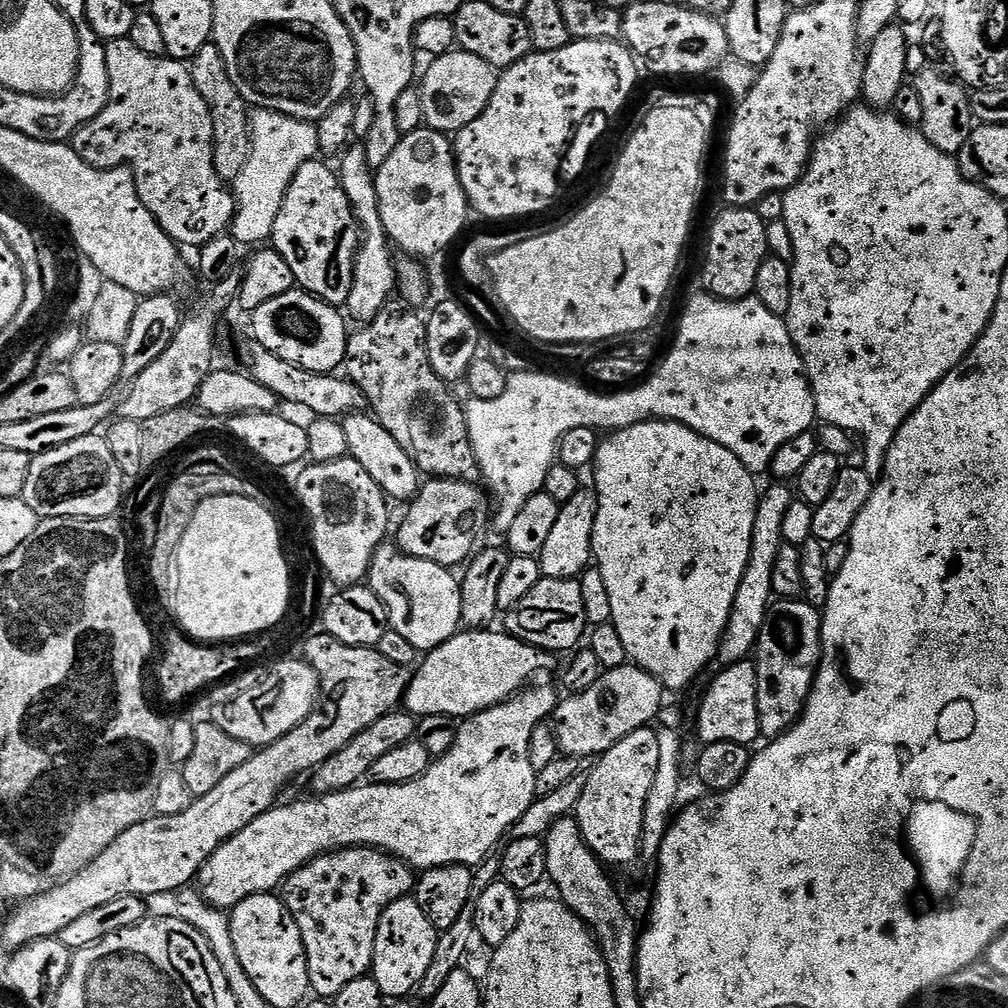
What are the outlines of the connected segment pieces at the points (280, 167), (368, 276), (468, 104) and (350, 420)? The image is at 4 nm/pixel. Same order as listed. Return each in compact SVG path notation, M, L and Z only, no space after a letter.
M255 109L250 116L250 131L250 158L246 166L242 166L242 174L238 174L234 181L236 217L232 219L230 232L246 246L260 246L272 235L278 210L294 174L298 174L298 170L306 162L317 159L320 147L318 130L313 121L290 118L274 110Z
M352 146L339 157L338 175L340 185L356 215L356 223L362 229L362 239L356 250L356 261L352 271L352 289L348 295L346 312L349 317L360 320L361 325L369 324L376 317L384 305L389 303L388 296L398 288L398 264L392 261L393 245L386 234L386 226L382 226L382 214L378 210L378 190L374 169L366 158L366 150L362 146Z
M453 50L445 56L437 56L429 64L432 65L422 72L424 84L419 85L425 125L435 132L458 133L470 126L470 122L474 122L474 118L478 118L482 110L486 110L496 89L497 69L482 62L478 54L470 54L463 50Z
M363 411L353 412L343 417L342 425L346 434L347 455L356 460L358 466L362 466L362 470L366 470L370 478L374 478L374 482L378 482L378 486L389 501L415 500L422 487L422 473L412 461L412 457L406 454L406 450L402 450L398 442L394 442L390 430L383 428L375 416L365 414Z

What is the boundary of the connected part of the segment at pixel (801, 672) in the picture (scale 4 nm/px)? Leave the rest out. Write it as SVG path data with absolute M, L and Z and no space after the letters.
M803 598L777 599L768 609L754 649L758 674L758 722L760 735L765 741L777 740L804 713L822 655L821 619L821 613Z

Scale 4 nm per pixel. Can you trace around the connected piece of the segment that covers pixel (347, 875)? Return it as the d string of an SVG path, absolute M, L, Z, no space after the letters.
M370 847L325 852L288 876L282 885L282 899L302 934L308 959L308 983L317 997L335 998L338 990L342 990L349 982L354 982L354 978L362 978L371 973L378 922L386 906L405 899L413 888L413 869L398 857Z

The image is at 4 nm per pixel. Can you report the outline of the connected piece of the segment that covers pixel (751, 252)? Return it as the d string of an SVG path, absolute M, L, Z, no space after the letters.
M755 207L723 209L716 216L708 232L708 253L704 256L704 284L719 300L746 300L755 293L758 269L770 255L766 242L767 223L756 213Z

